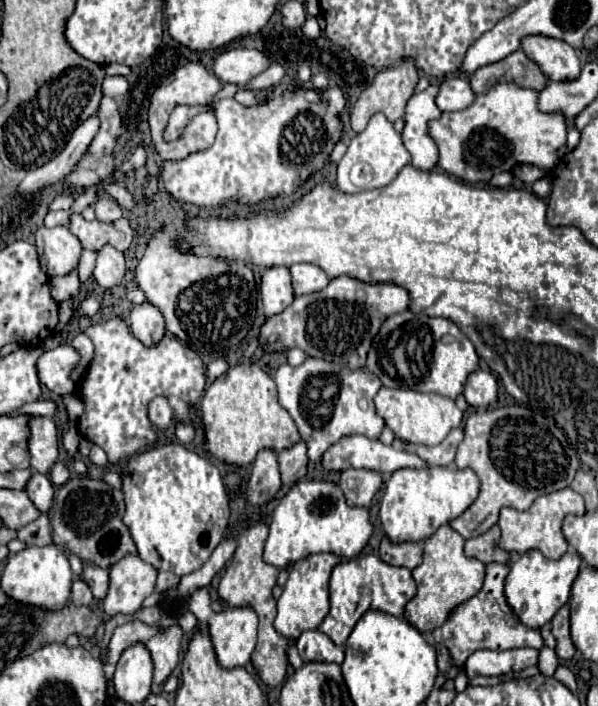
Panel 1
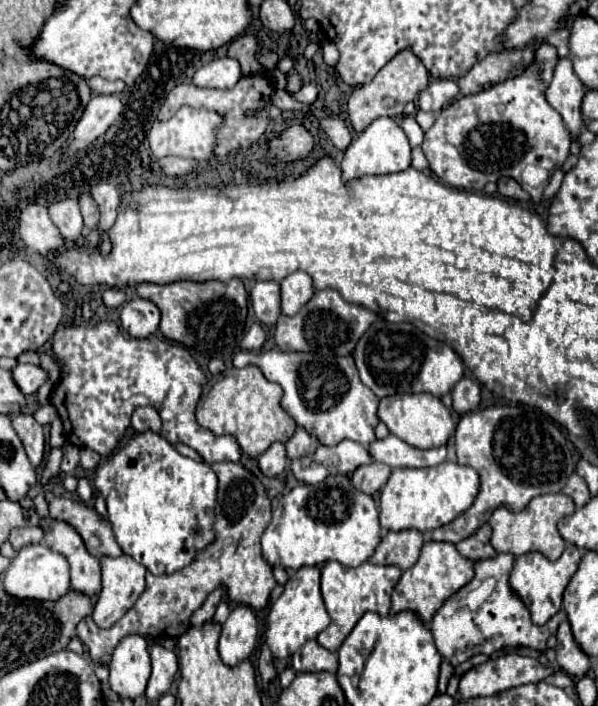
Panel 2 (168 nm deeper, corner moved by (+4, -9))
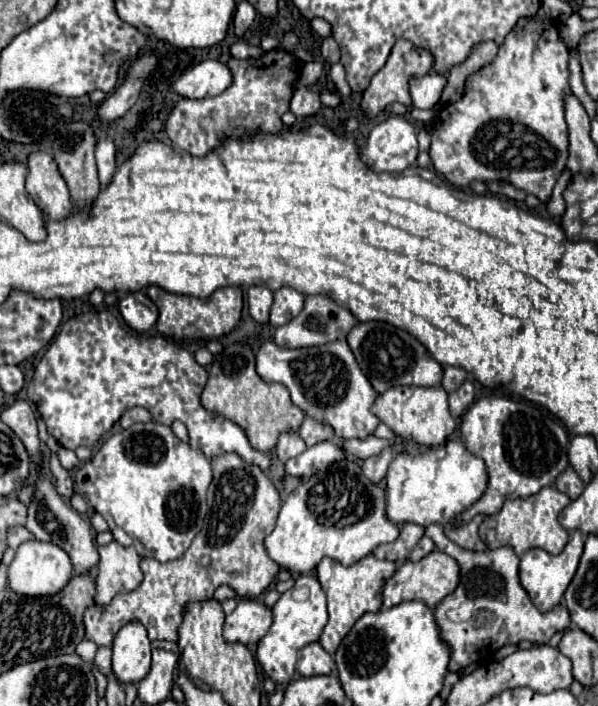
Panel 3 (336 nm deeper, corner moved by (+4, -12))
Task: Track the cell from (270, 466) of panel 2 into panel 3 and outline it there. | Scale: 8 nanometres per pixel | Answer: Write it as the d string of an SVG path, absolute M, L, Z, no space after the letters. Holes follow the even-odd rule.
M285 432L279 436L279 442L277 442L277 460L283 462L289 458L295 458L303 450L307 450L305 440L297 432Z

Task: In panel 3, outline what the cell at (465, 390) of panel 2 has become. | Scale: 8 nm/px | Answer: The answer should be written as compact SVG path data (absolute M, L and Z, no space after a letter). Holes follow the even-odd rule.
M465 380L455 392L449 394L449 410L453 418L461 418L465 414L465 410L473 404L475 398L475 390L473 384L469 380Z

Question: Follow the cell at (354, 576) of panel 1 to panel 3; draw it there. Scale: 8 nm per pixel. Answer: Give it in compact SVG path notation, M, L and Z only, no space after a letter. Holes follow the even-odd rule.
M367 554L365 558L361 558L359 562L355 562L351 566L341 566L333 558L323 558L317 564L317 580L323 586L323 590L327 594L327 602L329 602L329 622L323 628L323 634L319 638L319 644L323 644L323 648L327 648L327 652L335 654L335 650L339 648L345 634L353 628L353 624L365 612L381 610L379 592L381 592L381 586L385 584L385 580L393 576L393 572L395 572L395 562L379 560L373 554Z

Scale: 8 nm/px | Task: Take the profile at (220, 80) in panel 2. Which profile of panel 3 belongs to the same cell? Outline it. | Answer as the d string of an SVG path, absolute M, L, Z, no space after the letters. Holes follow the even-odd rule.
M205 60L183 72L171 90L181 98L207 98L217 96L231 84L229 68L219 60Z

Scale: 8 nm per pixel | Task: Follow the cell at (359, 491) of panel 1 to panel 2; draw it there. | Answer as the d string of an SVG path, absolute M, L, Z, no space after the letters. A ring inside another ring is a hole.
M371 463L371 465L363 465L359 467L351 481L355 485L357 491L365 493L365 495L373 495L377 493L385 483L387 483L387 477L391 475L391 469L383 463Z

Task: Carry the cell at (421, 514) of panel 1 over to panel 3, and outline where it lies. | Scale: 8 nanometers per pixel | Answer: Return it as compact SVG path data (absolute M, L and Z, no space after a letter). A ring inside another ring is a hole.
M447 440L435 448L403 450L387 470L387 518L395 524L447 524L481 498L487 488L485 462L471 454L463 440Z

